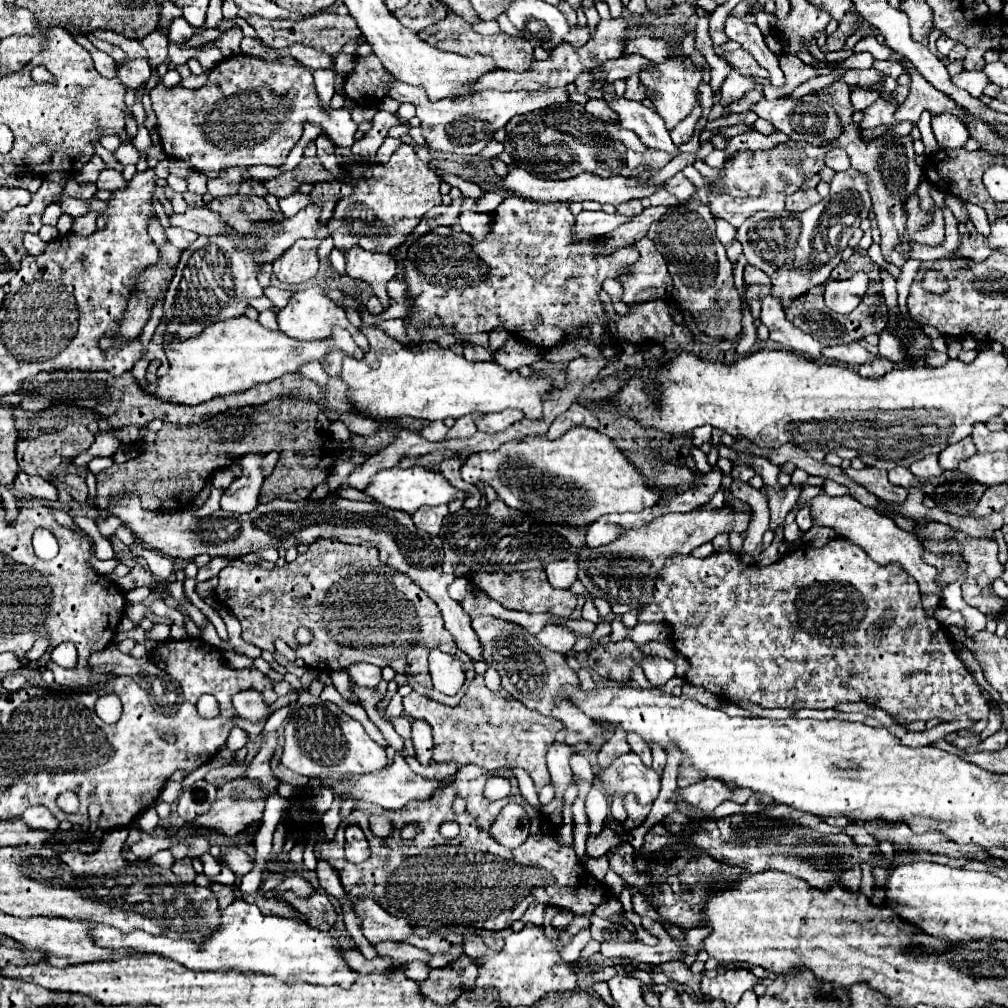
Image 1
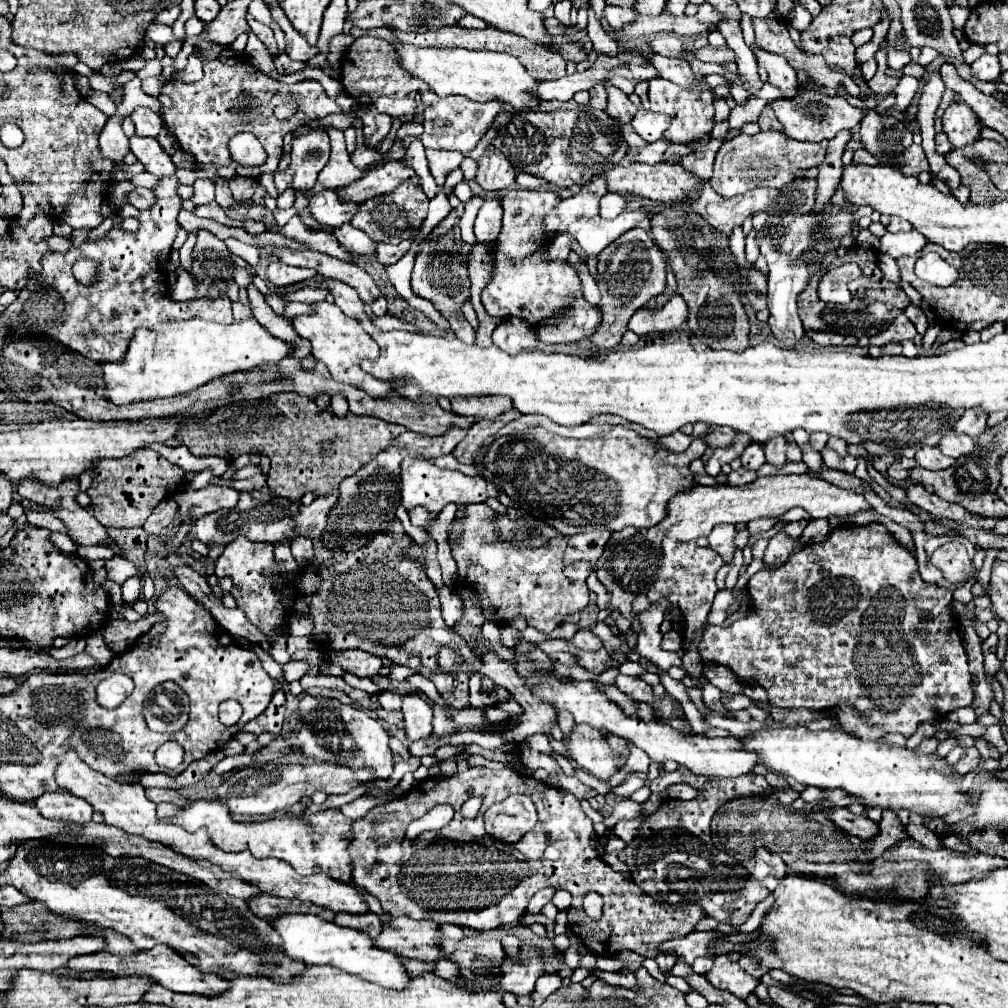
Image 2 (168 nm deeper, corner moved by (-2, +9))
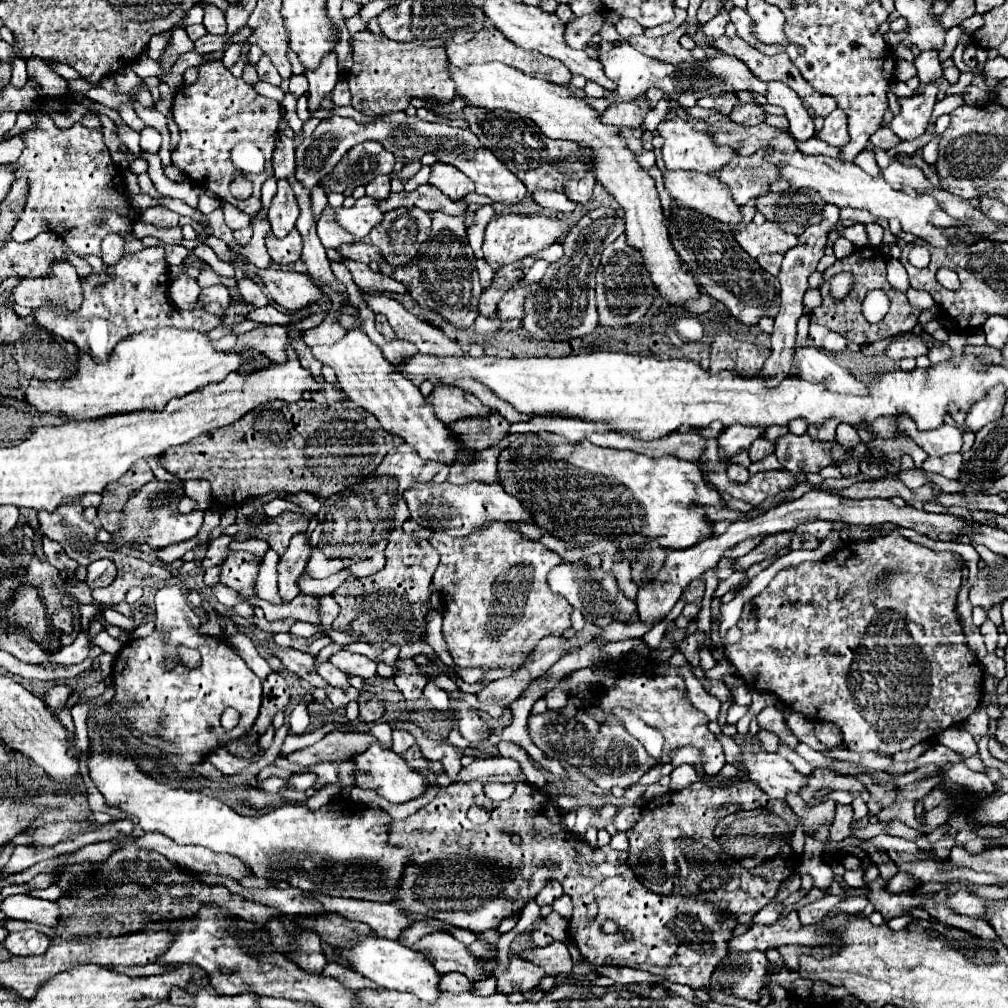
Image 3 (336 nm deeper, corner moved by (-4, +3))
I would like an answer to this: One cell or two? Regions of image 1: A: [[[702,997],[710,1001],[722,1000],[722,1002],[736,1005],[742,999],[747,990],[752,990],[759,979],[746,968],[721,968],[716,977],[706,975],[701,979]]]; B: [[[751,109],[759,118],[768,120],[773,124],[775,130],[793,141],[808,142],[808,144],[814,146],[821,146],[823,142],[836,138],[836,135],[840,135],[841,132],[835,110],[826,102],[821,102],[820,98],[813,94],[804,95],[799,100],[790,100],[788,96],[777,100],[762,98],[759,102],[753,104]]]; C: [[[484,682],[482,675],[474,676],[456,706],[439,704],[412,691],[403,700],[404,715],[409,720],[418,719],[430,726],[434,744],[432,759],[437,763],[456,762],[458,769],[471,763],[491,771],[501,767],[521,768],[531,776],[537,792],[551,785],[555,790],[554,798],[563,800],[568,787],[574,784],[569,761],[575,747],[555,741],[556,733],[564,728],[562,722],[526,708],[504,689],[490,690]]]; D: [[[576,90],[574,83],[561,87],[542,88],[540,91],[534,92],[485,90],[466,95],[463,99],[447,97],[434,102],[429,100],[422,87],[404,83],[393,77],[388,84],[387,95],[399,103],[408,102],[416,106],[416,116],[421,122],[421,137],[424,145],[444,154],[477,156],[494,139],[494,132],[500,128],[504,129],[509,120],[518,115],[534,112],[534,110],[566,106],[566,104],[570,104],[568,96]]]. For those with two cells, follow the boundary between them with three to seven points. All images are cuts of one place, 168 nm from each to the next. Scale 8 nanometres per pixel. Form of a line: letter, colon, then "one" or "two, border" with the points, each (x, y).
A: one
B: one
C: two, border (555, 741), (547, 749), (546, 753), (546, 767), (551, 784)
D: one

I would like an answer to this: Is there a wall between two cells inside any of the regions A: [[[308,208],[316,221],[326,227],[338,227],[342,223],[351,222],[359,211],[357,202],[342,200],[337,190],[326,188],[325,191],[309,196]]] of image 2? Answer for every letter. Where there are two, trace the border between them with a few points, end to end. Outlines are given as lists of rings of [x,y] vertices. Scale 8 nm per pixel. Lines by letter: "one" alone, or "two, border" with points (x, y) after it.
A: one

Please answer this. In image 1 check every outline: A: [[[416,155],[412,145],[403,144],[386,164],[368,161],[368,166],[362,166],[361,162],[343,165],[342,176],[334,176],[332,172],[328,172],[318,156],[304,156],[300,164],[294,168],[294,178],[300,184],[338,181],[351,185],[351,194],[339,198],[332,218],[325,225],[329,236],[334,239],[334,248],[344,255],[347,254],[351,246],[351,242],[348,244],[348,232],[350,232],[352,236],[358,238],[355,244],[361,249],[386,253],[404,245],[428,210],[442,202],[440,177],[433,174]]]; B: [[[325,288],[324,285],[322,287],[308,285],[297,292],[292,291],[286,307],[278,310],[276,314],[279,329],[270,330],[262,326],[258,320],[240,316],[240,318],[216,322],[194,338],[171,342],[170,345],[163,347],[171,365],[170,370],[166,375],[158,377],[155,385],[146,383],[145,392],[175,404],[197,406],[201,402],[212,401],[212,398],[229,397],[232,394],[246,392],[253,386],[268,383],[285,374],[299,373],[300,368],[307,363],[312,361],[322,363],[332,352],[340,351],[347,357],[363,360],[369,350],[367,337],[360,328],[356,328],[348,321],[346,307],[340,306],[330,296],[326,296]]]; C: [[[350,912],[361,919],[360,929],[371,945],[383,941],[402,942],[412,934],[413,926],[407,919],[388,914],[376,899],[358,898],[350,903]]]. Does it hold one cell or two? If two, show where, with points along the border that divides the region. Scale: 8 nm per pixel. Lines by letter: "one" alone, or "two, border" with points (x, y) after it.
A: one
B: two, border (279, 330), (296, 339), (306, 340), (326, 337), (335, 324), (339, 325), (365, 352)
C: one

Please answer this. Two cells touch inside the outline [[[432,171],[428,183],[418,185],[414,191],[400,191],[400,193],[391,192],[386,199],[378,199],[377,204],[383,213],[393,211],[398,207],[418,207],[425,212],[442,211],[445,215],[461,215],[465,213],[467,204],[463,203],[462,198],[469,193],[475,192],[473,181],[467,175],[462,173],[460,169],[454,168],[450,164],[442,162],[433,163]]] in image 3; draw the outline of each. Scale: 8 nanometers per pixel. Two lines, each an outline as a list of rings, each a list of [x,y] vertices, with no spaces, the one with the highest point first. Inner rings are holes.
[[[442,162],[433,163],[428,184],[438,187],[452,201],[460,201],[465,195],[475,192],[473,181],[460,169]]]
[[[428,183],[418,185],[414,191],[391,192],[386,199],[378,199],[377,204],[383,213],[398,207],[418,207],[425,212],[442,211],[445,215],[452,216],[464,214],[468,207],[462,200],[452,201],[438,187]]]

